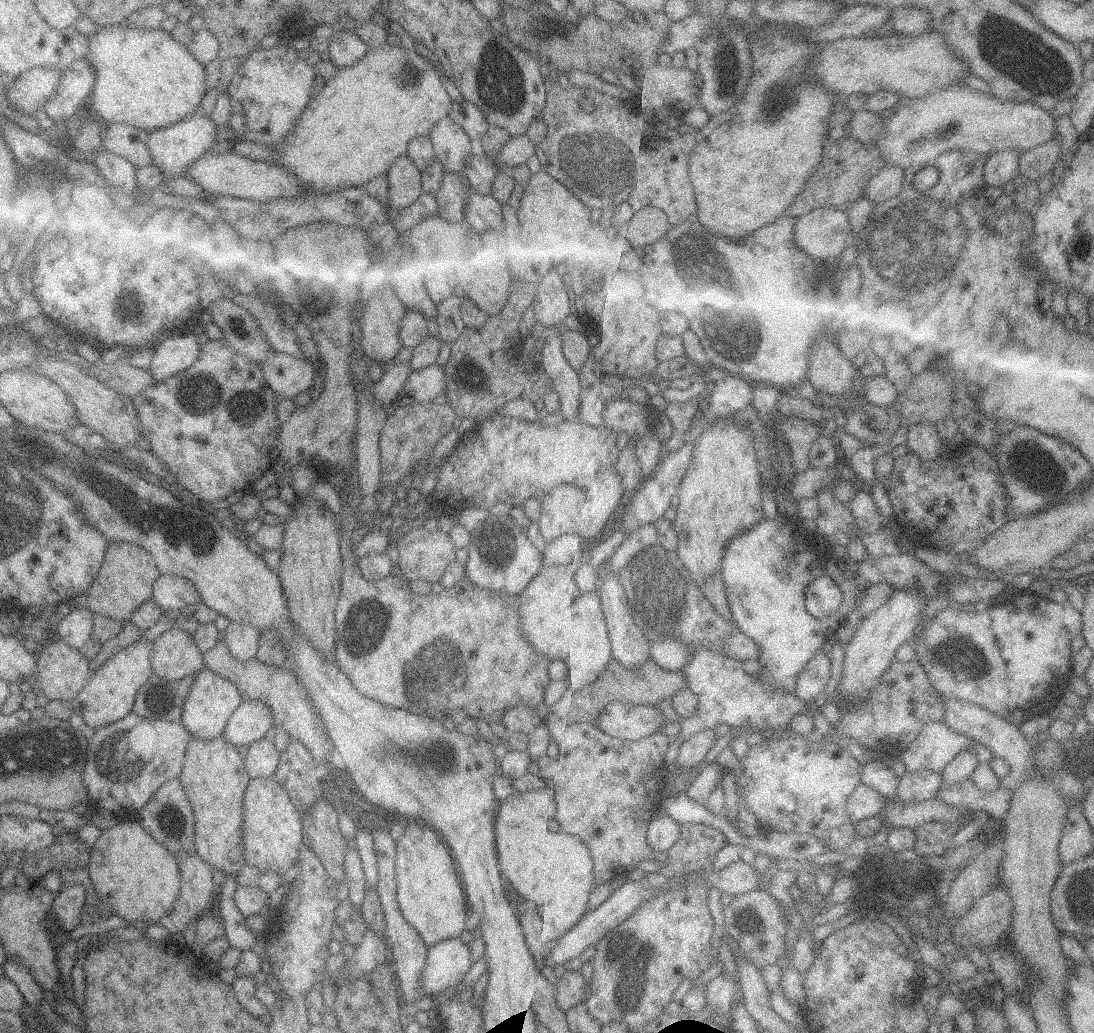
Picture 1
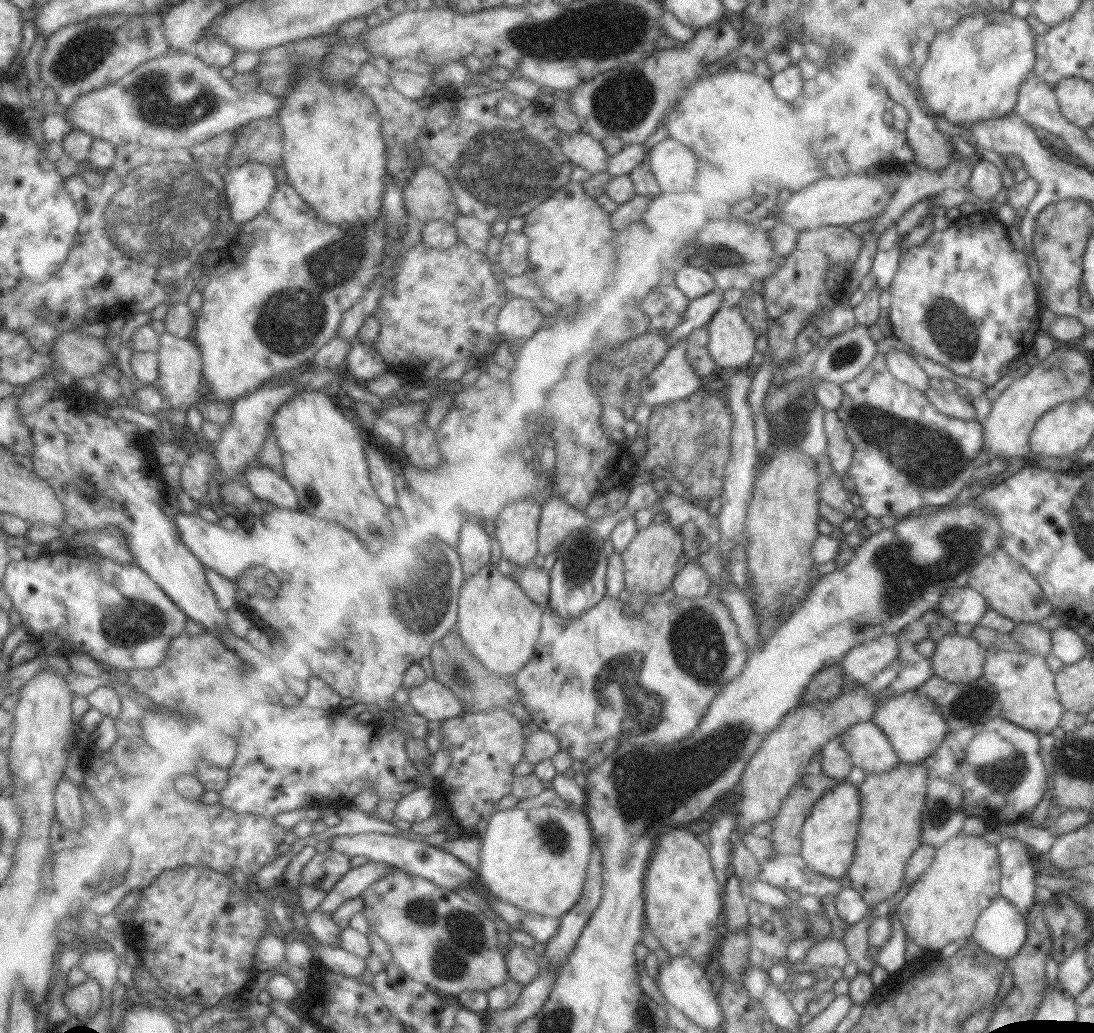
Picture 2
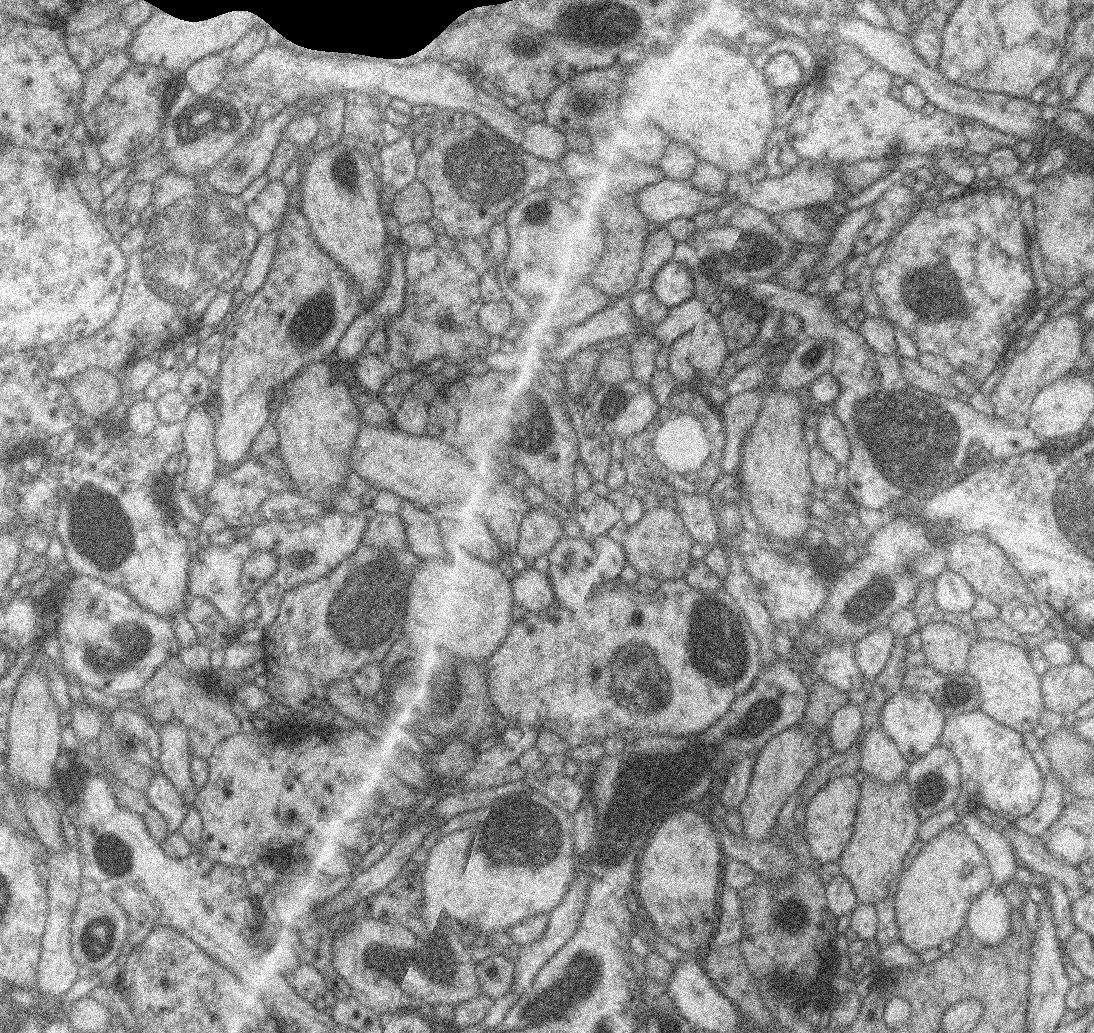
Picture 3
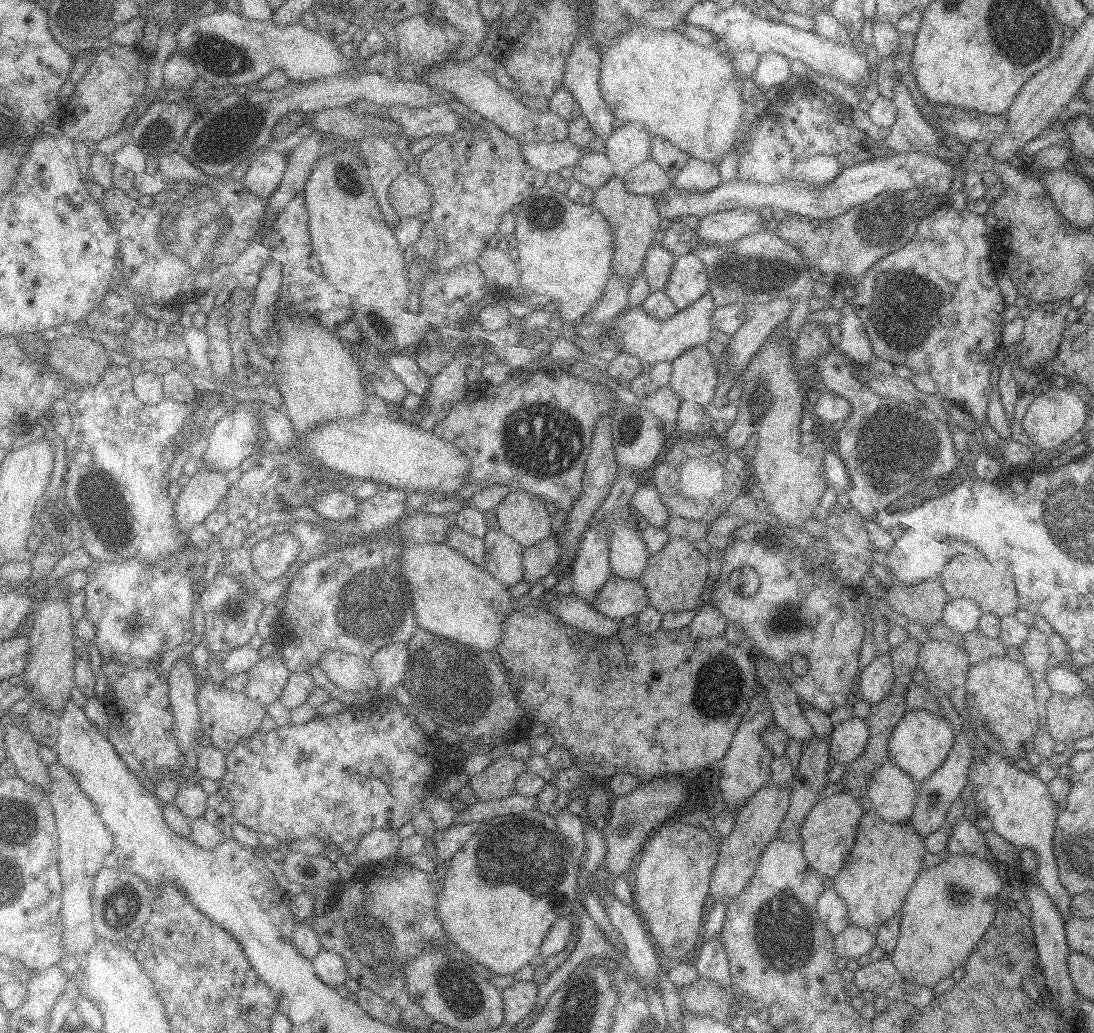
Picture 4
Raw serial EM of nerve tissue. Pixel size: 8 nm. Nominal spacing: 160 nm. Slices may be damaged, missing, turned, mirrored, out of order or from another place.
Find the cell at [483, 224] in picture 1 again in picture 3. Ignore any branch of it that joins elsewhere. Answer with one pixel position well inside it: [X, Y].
[668, 200]

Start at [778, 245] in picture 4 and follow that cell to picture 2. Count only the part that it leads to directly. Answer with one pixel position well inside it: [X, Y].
[738, 253]

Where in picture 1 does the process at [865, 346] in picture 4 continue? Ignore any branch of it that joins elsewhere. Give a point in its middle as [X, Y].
[174, 355]

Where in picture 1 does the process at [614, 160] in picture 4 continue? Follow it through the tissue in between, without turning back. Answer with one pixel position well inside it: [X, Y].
[453, 145]

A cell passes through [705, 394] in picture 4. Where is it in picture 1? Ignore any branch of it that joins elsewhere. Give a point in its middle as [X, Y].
[381, 340]

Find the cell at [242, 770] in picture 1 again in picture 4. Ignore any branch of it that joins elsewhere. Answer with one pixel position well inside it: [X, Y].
[887, 858]

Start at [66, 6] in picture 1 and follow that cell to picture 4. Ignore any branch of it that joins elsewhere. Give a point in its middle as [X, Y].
[1068, 11]

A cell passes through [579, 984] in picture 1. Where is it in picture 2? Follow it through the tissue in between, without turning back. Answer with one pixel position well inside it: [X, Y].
[521, 962]

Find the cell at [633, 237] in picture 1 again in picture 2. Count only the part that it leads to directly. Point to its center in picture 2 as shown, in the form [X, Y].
[429, 198]

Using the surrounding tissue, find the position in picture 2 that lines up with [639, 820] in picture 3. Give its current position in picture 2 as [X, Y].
[635, 830]

